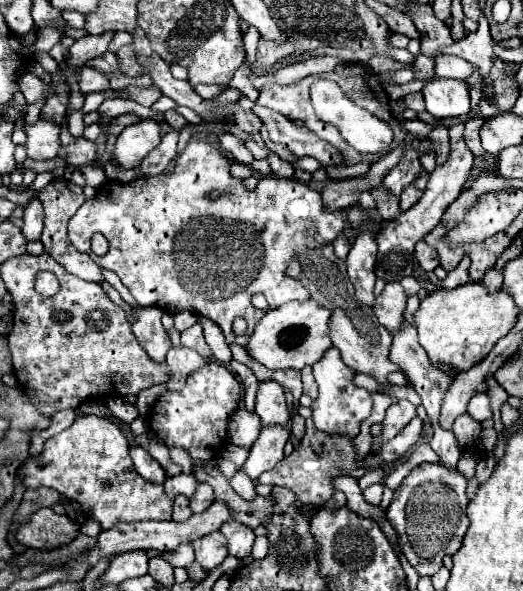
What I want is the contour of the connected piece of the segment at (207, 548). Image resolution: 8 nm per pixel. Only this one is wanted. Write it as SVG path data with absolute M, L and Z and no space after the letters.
M219 531L209 533L209 537L201 537L193 541L193 549L195 549L197 563L207 571L221 565L223 559L227 557L227 543Z

